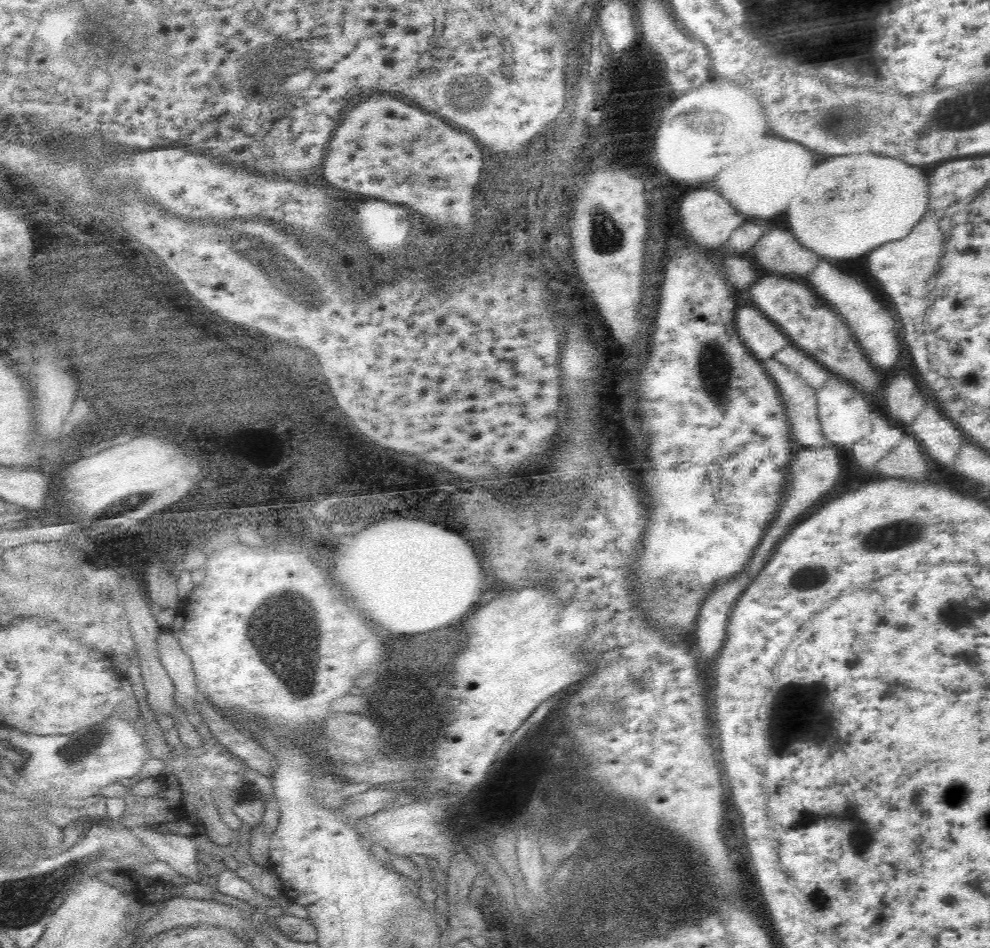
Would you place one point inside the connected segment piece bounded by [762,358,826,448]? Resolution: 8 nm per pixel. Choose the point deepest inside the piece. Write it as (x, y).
(800, 400)

